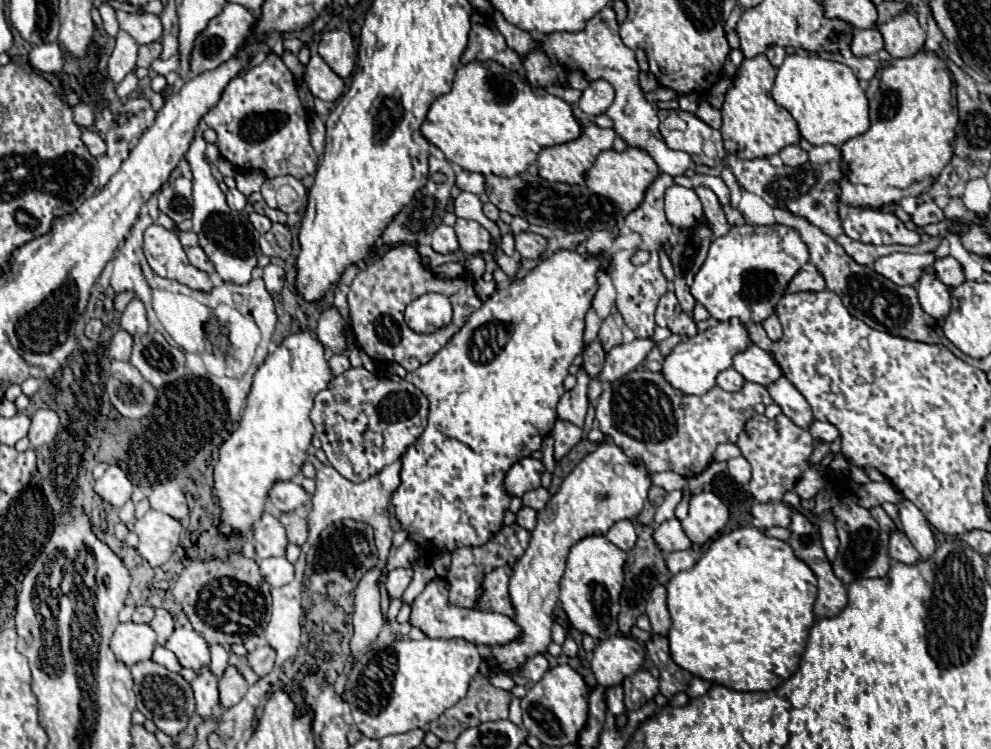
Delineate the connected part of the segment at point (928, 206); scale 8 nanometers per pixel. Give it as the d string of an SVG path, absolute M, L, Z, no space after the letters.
M923 200L911 218L913 218L915 226L929 226L929 224L941 222L945 216L943 216L943 210L933 200Z

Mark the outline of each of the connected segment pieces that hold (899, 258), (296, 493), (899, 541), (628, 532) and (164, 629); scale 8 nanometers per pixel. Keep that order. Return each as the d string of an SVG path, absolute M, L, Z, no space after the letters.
M927 252L927 254L887 254L875 260L873 268L875 272L879 272L881 276L885 276L887 280L891 280L893 284L899 286L907 286L907 284L915 284L915 280L919 280L919 272L923 272L923 268L931 268L935 262L935 252Z
M293 480L287 482L275 482L269 490L269 500L281 510L281 512L293 512L297 508L301 508L307 500L309 494Z
M895 528L889 534L889 556L903 564L915 564L915 560L921 560L919 552L913 548L913 544L907 540L907 536L899 528Z
M619 520L619 522L615 522L605 536L607 536L607 540L611 540L615 546L619 546L625 552L631 550L635 546L635 540L637 540L635 528L633 528L631 520Z
M155 608L155 618L149 622L149 626L155 630L159 644L165 644L167 636L171 636L173 624L175 624L175 622L171 622L171 614L169 614L167 610Z

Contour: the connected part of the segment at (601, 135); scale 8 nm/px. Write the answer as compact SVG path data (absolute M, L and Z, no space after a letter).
M579 120L579 124L581 124L581 136L579 138L565 142L565 144L557 144L557 146L547 146L539 152L539 158L537 158L539 176L543 176L545 180L551 180L551 182L579 184L579 182L583 182L583 172L587 168L591 168L595 158L603 150L611 150L613 140L615 140L613 128L601 128L593 120Z

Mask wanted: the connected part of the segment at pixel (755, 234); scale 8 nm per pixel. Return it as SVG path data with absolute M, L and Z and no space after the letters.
M783 224L731 226L727 236L713 240L707 260L695 276L691 294L701 306L707 308L711 318L717 322L727 322L731 318L739 318L739 322L745 326L751 322L763 324L769 316L773 316L777 312L777 304L785 296L789 282L807 262L809 262L809 250L807 250L805 242L801 240L799 232L791 226L783 226Z

